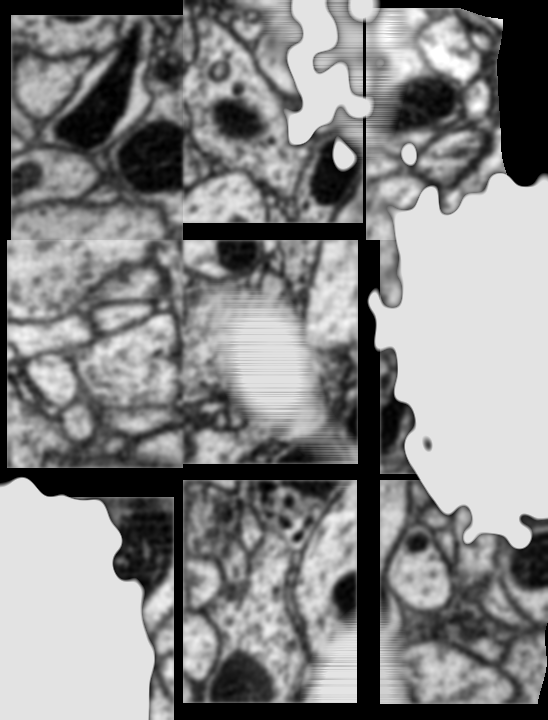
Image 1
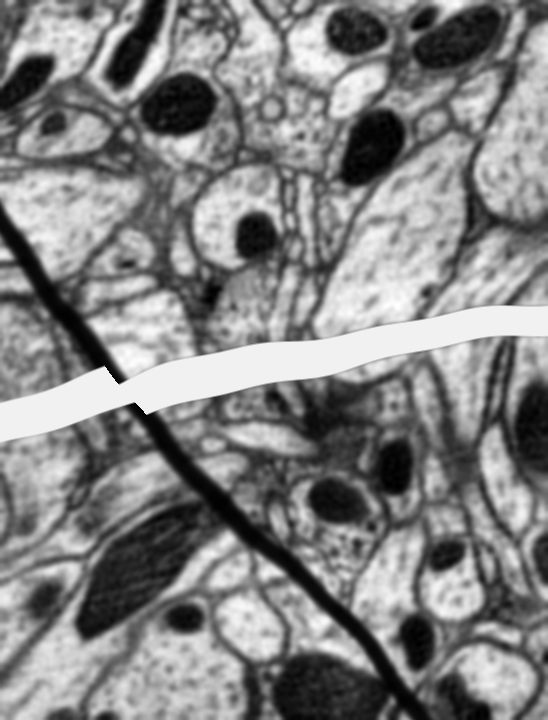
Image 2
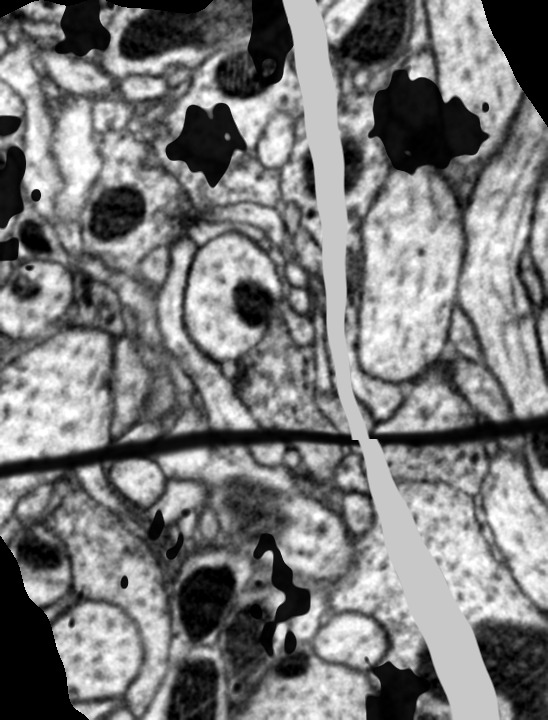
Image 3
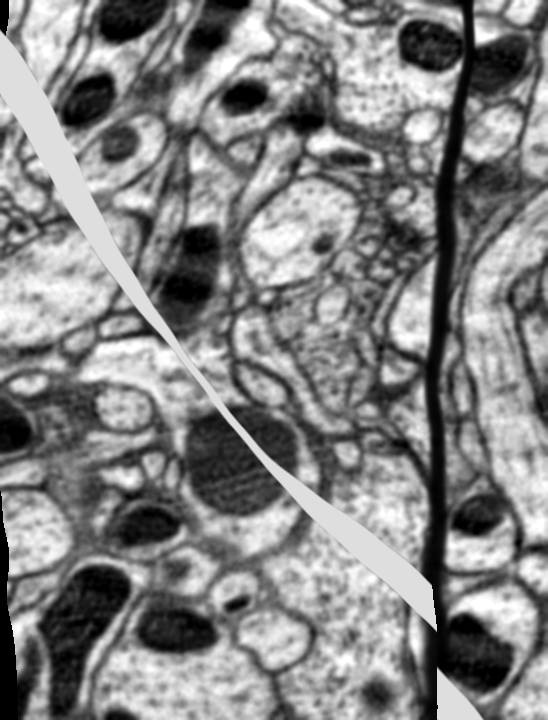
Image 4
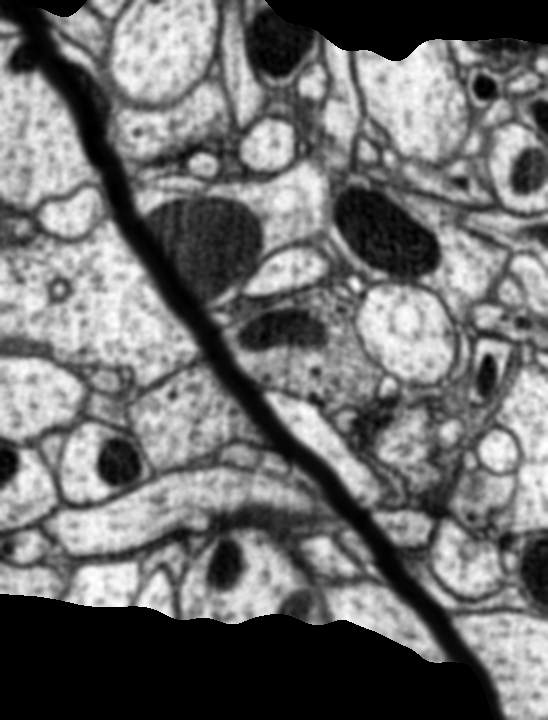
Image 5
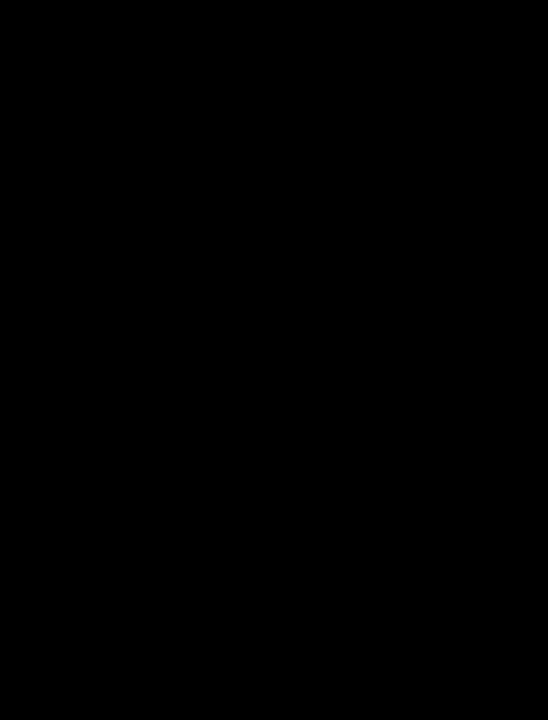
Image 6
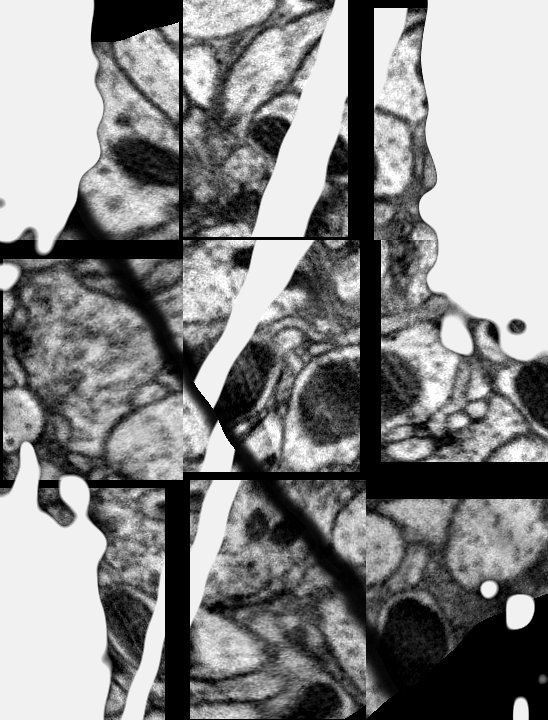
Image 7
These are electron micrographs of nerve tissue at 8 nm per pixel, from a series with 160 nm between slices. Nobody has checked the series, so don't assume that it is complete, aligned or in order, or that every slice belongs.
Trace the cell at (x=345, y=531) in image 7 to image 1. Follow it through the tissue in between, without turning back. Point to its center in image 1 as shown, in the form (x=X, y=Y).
(x=52, y=374)

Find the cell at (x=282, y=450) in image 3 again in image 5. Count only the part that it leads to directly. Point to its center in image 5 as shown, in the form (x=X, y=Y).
(x=292, y=269)

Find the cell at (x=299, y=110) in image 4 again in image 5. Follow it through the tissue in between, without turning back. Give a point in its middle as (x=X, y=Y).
(x=547, y=300)

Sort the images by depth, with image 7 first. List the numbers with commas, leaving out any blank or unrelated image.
7, 5, 4, 3, 2, 1

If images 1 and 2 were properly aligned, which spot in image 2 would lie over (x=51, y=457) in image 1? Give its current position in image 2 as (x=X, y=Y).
(x=111, y=452)

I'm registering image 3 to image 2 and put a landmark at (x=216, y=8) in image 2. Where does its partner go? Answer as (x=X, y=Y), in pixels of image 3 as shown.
(x=105, y=113)

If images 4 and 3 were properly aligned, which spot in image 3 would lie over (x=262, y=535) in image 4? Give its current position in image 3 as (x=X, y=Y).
(x=300, y=569)

